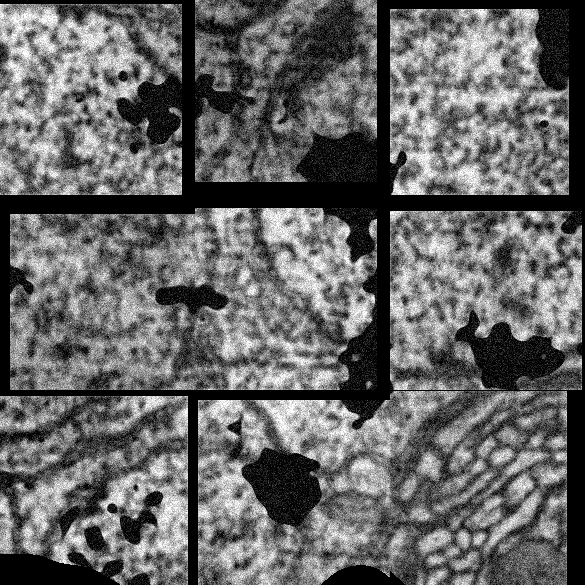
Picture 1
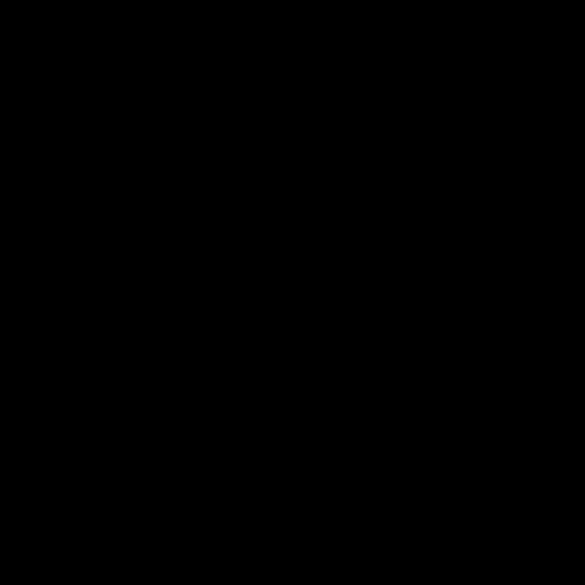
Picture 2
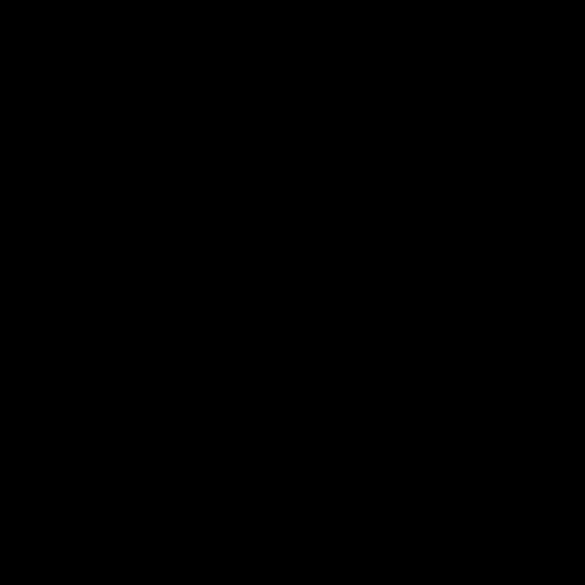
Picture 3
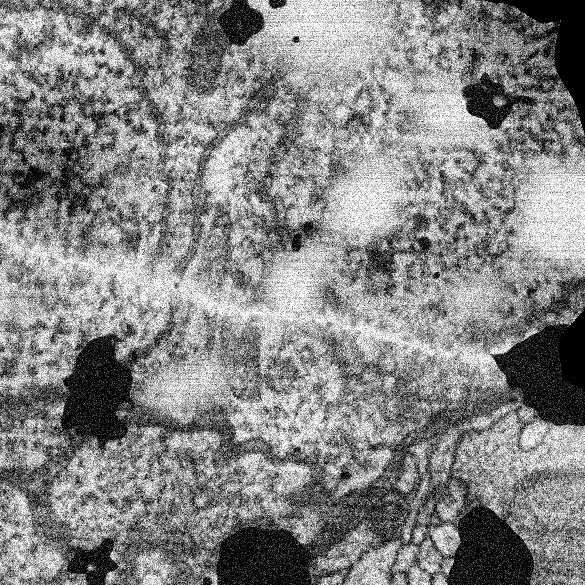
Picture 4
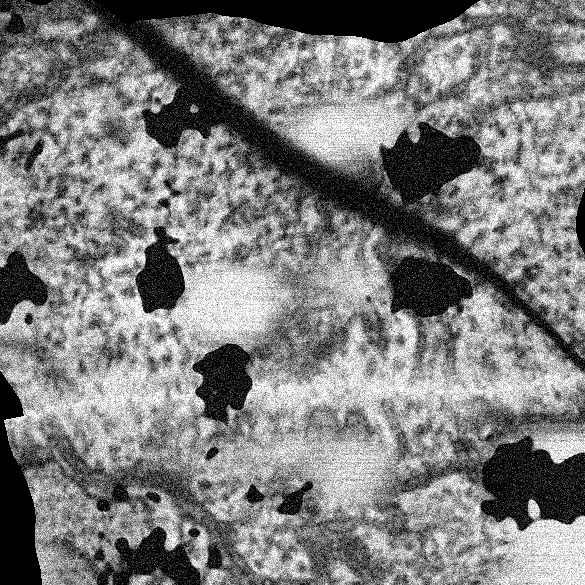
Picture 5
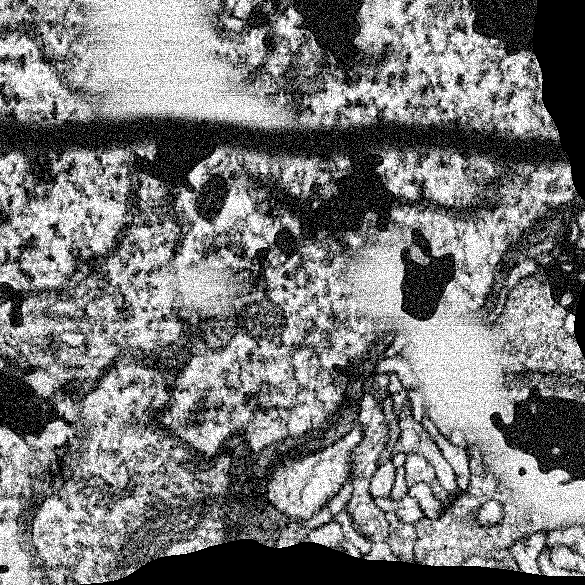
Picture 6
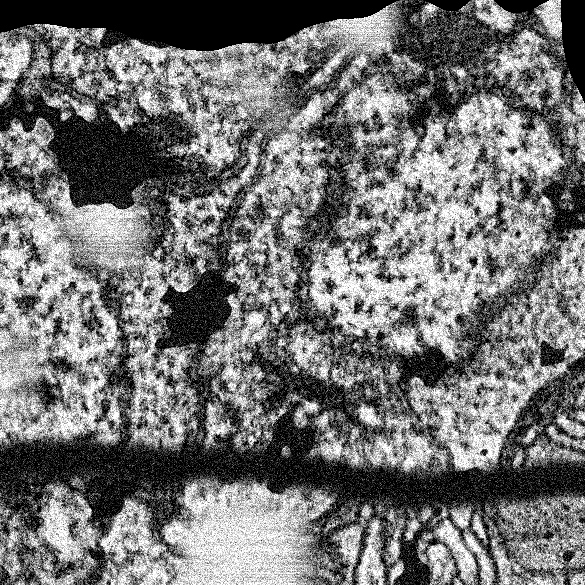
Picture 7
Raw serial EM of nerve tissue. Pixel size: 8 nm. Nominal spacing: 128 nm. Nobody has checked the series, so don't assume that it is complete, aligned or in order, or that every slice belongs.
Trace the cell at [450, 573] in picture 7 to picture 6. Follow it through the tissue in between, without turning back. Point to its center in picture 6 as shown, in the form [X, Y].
[418, 470]

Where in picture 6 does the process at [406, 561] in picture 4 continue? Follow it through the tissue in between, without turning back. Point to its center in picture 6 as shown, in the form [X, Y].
[381, 484]

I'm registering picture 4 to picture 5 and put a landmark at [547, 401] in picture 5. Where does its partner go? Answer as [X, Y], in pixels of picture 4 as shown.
[51, 352]

